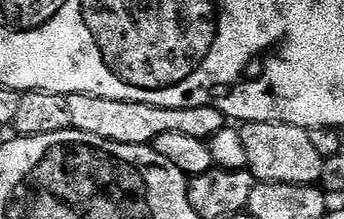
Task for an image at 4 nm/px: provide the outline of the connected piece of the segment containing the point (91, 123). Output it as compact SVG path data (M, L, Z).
M70 94L67 95L67 99L70 104L72 129L90 132L90 136L102 136L102 140L114 140L118 144L147 146L166 132L186 132L186 136L198 136L210 140L226 128L224 113L213 106L175 110L158 108L150 104L99 98L89 94Z

